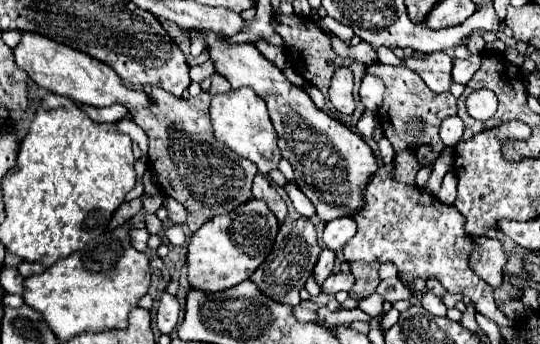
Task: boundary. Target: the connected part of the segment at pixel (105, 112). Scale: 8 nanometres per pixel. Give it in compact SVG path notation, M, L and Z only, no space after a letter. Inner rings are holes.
M79 105L93 121L99 123L117 123L121 119L127 117L127 109L123 105L109 105L109 107L87 107L87 105Z

